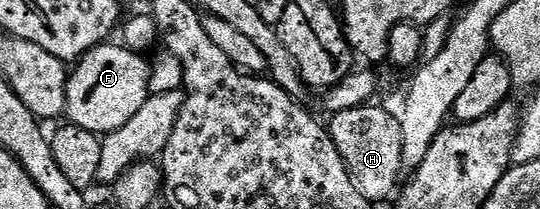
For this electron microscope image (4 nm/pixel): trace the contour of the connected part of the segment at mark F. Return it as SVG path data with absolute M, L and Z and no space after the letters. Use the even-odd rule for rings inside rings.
M103 43L90 49L73 66L66 79L66 111L69 124L84 127L105 135L124 127L140 107L151 97L149 60L141 53L136 53L122 43L110 45Z

